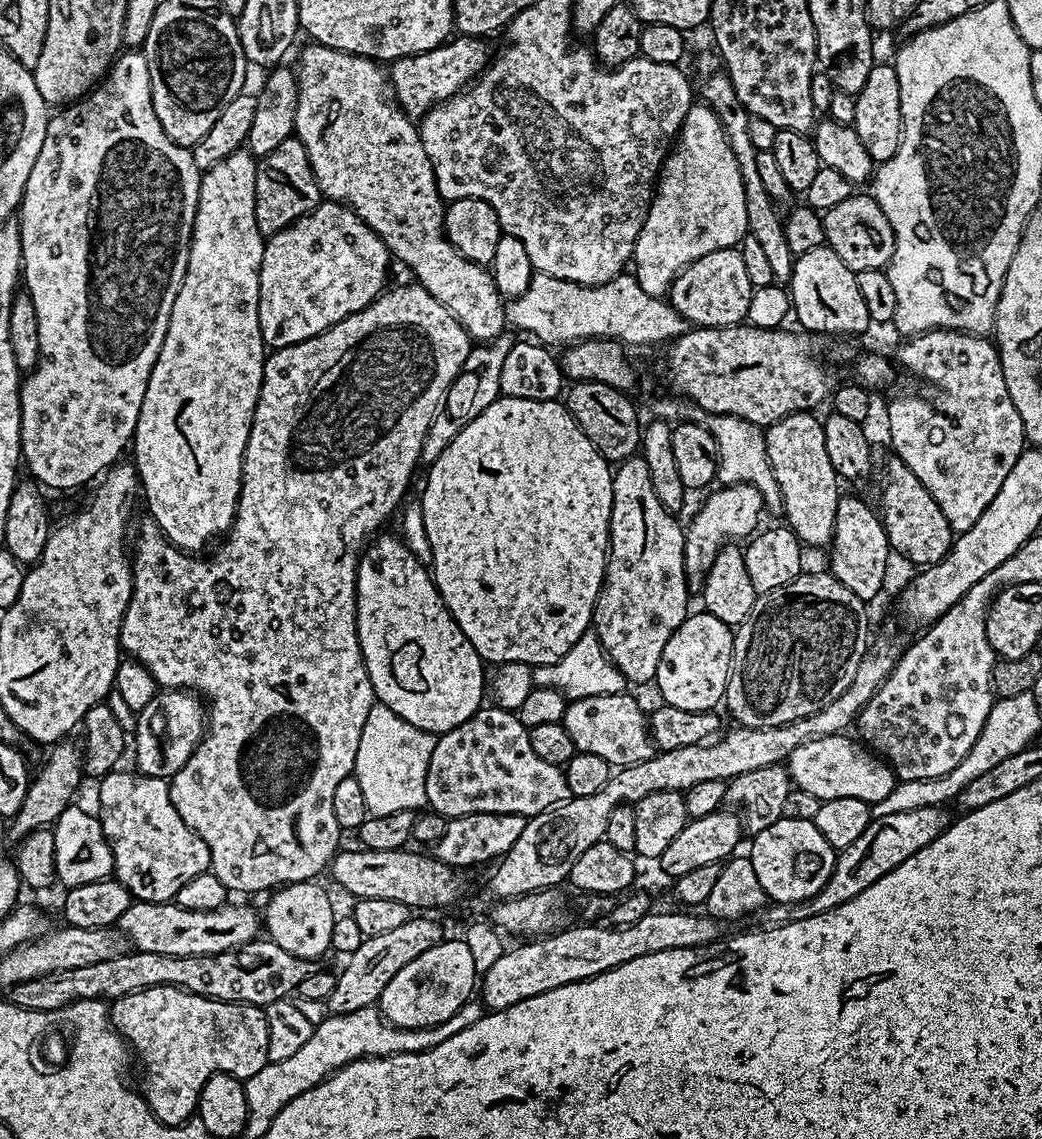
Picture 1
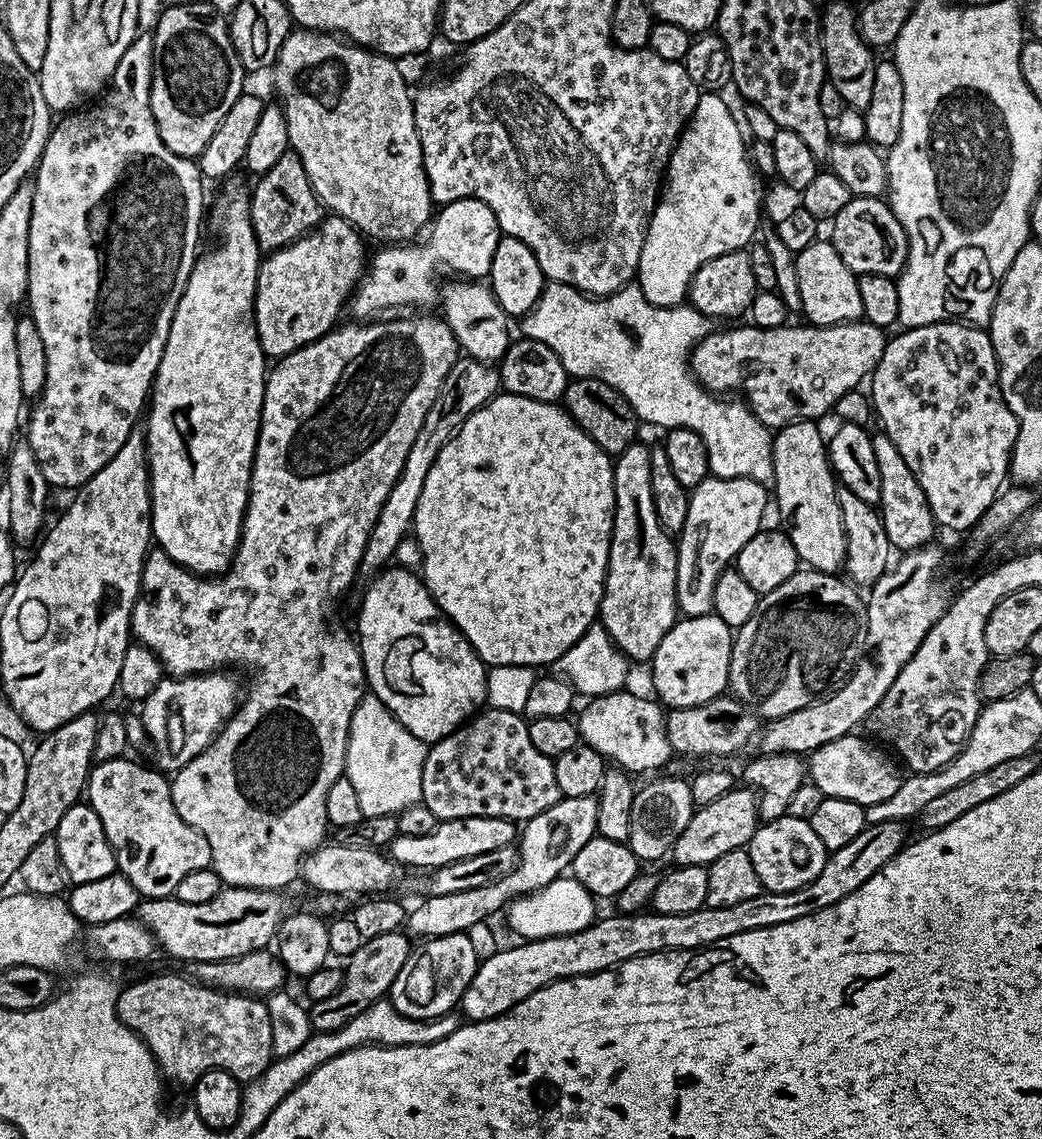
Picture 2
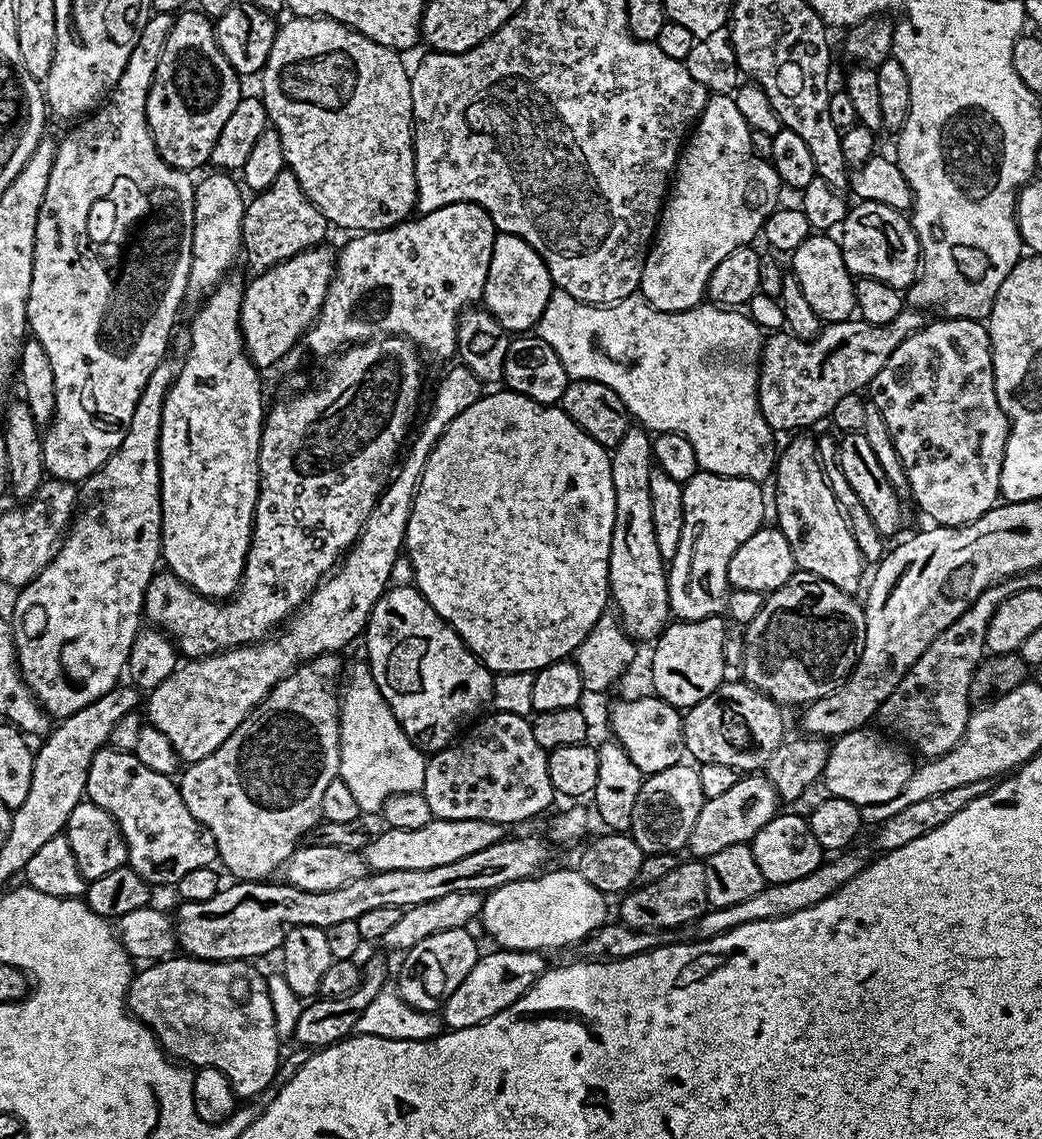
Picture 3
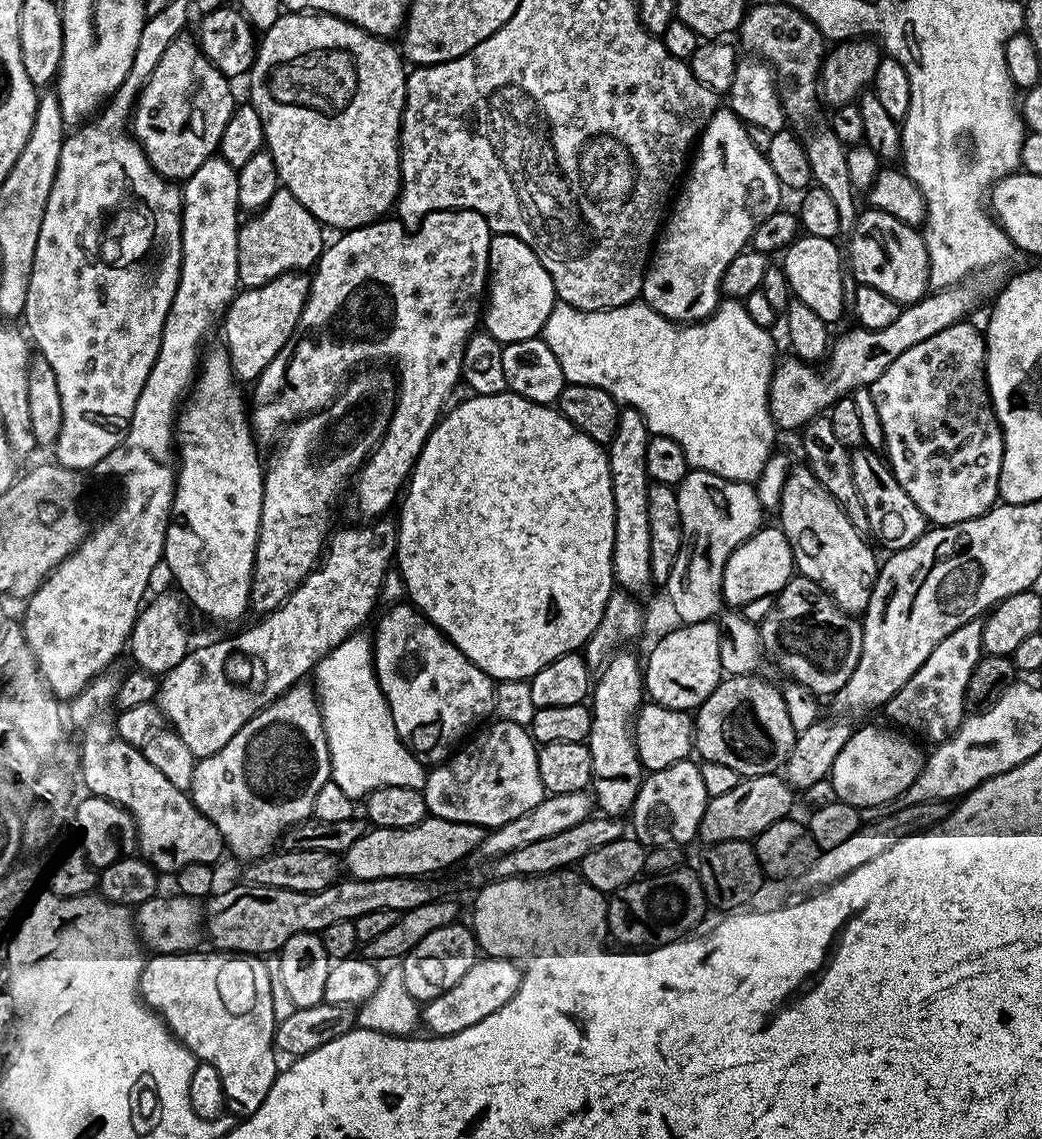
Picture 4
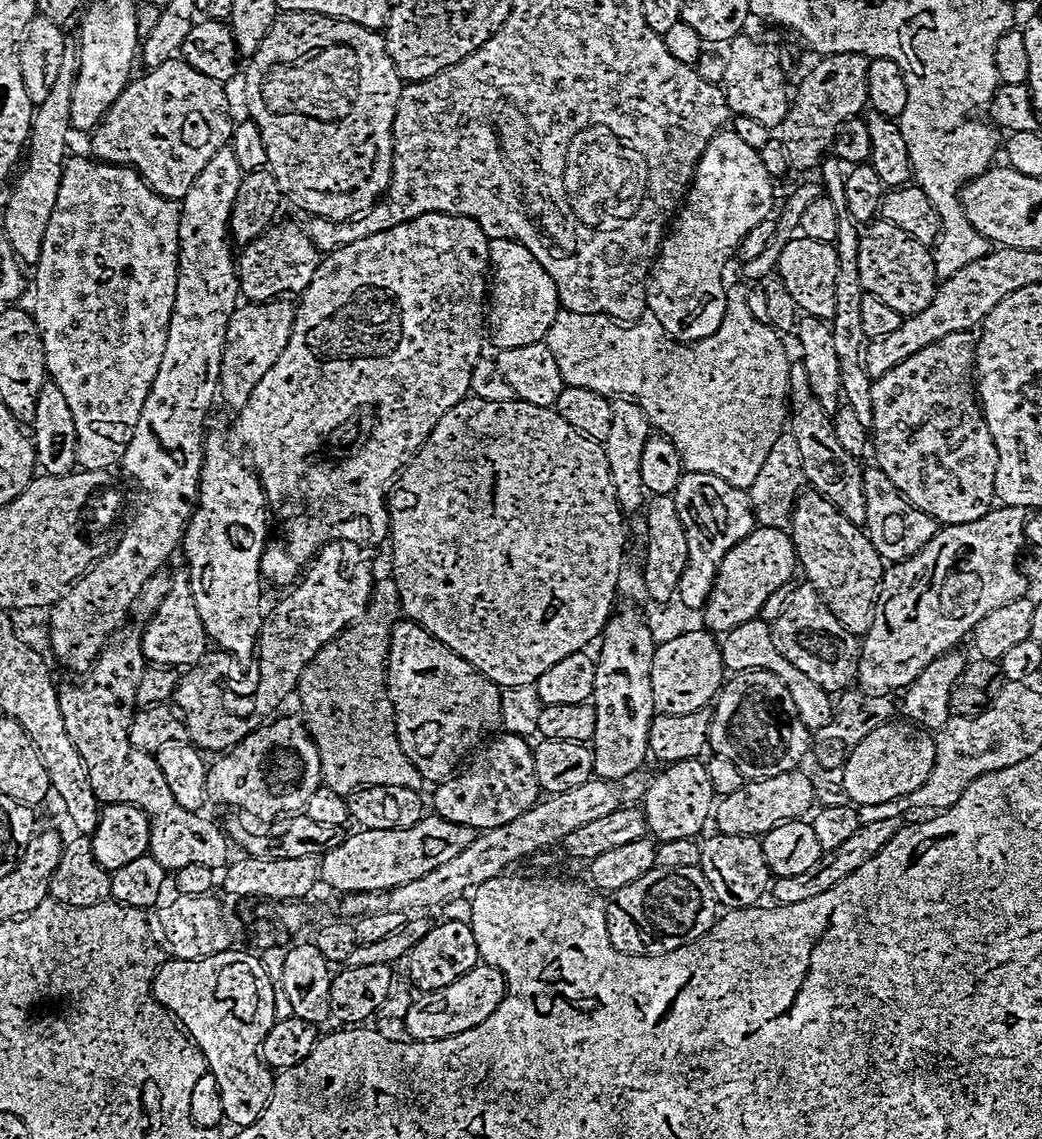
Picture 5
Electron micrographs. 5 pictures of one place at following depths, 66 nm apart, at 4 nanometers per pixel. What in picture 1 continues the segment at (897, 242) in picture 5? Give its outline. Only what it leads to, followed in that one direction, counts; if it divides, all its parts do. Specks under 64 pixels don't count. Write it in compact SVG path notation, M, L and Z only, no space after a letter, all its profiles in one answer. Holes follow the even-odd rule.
M854 194L850 198L844 199L839 206L830 206L830 210L823 213L824 217L824 239L826 241L827 247L834 250L834 254L838 254L838 258L842 258L842 262L846 262L846 266L850 271L854 273L861 272L862 270L878 270L879 268L887 269L888 264L892 261L892 255L896 253L896 239L894 238L894 226L890 226L890 218L886 218L886 214L882 214L882 206L878 206L875 196L871 194L865 194L865 196L860 196L860 194Z

